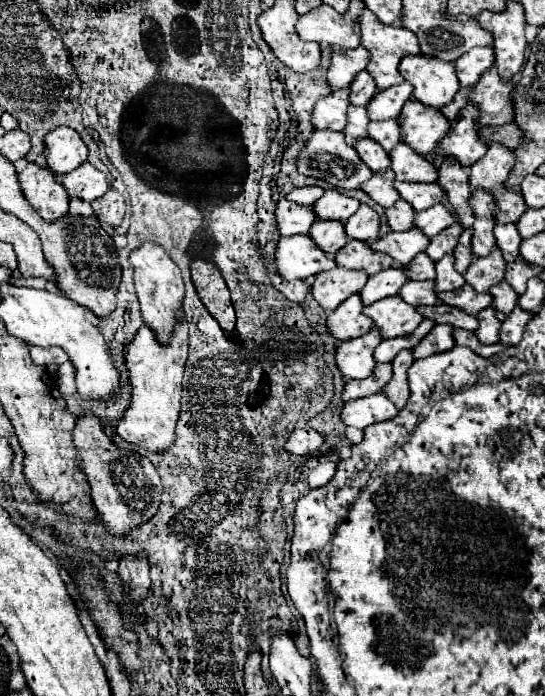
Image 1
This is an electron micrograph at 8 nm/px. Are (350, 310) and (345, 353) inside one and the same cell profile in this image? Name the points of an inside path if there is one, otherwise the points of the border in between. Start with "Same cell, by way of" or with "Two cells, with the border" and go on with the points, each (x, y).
Two cells, with the border (340, 342), (345, 342), (346, 340), (353, 340), (354, 338), (358, 338), (358, 336), (363, 336), (364, 334), (367, 334), (373, 327)

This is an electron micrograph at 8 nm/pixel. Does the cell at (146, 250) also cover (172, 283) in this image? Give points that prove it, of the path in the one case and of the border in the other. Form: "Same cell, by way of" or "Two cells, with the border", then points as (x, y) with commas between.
Same cell, by way of (158, 268)

